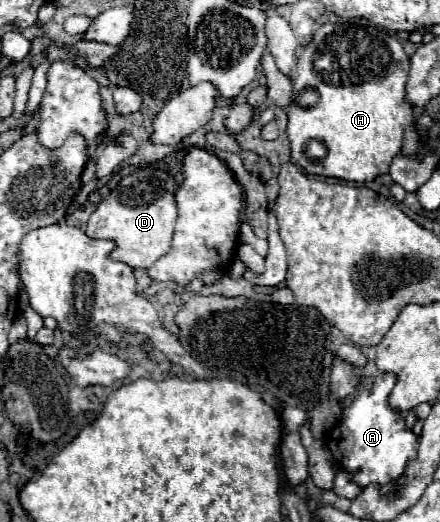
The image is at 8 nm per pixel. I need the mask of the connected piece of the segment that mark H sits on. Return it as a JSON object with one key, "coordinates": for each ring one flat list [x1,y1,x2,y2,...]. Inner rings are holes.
{"coordinates":[[335,22,335,24,323,24,319,26,319,30,313,34,313,40,305,46,305,50,301,52,299,60,297,60,297,70,295,70,295,76,293,76,293,88,295,88,295,94,299,94,301,90,305,88,315,88,317,94,319,94,319,102,313,106,313,108,301,108,297,106,295,102,291,102,285,112,287,112,287,118,289,118,289,124,287,124,287,136,291,140,291,154,295,152,297,148,297,162,307,162,307,165,302,165,301,168,308,174,314,174,318,176,327,176,331,178,341,178,341,180,351,180,351,182,371,182,375,180,377,176,381,174,387,174,389,172,389,164,391,160,401,152,401,140,403,140,403,132,415,122,413,118,413,108,405,102,405,82,407,82,407,76,409,76,409,56,405,54,401,42,395,38,395,36,389,36,389,34,383,34,379,32,375,26,363,26,363,24,349,24,349,22],[307,140,321,140,325,146,327,146,327,156,323,160,309,160,305,154,303,154,303,146,307,144]]}

